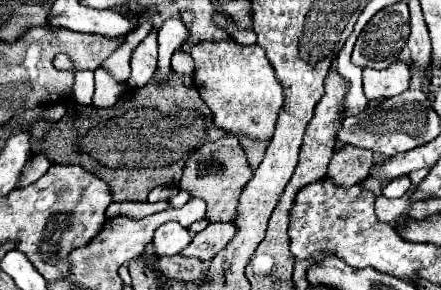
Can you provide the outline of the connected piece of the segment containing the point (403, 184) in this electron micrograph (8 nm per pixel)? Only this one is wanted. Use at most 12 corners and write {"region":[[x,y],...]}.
{"region":[[409,177],[393,179],[385,189],[385,197],[401,197],[409,191]]}

